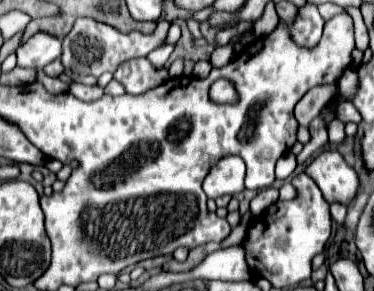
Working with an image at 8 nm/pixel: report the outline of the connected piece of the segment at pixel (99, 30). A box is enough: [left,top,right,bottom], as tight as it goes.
[62,18,170,76]

